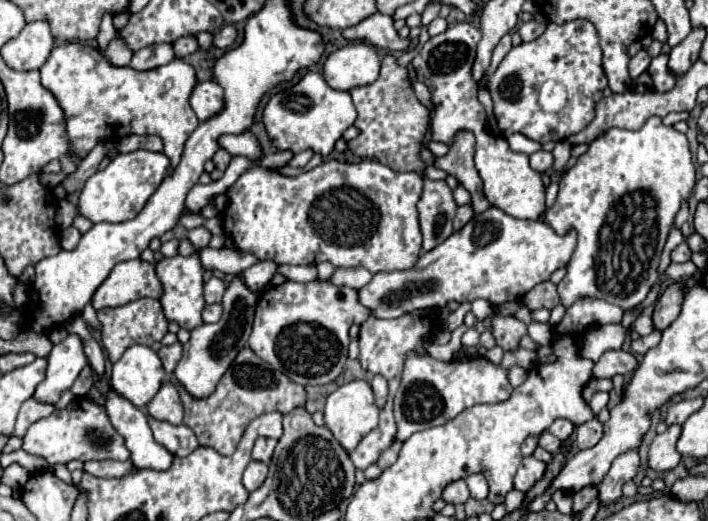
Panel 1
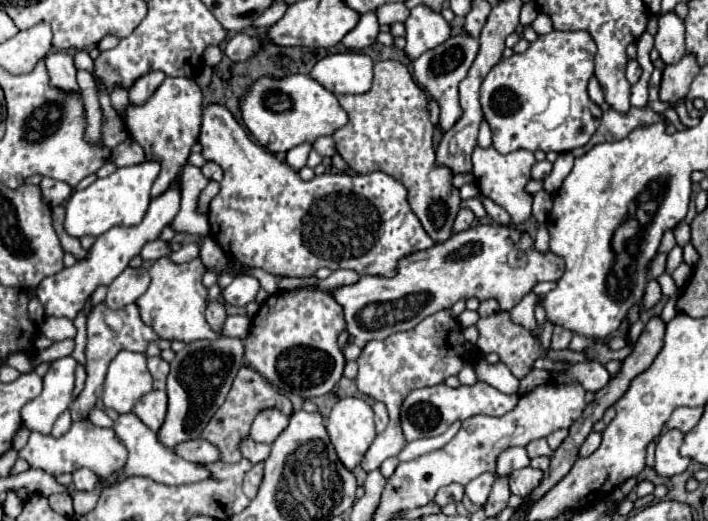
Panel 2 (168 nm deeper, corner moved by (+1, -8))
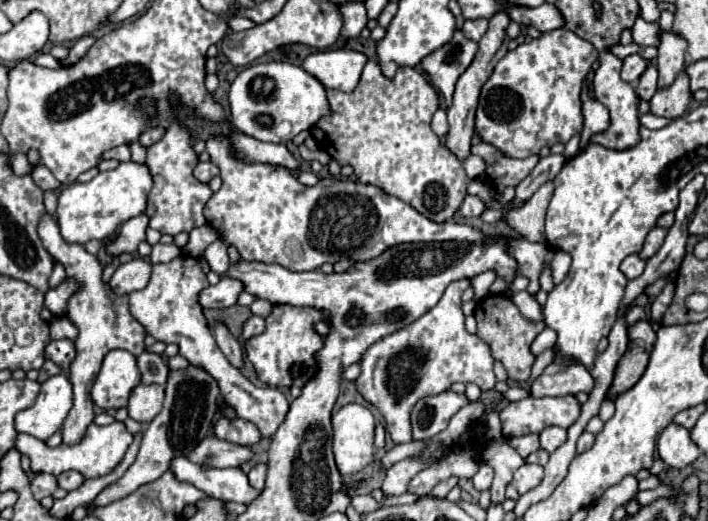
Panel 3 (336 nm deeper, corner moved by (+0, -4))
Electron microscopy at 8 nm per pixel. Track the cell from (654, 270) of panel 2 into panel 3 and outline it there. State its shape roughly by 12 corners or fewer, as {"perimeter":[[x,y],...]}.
{"perimeter":[[639,255],[621,261],[621,273],[633,281],[645,269]]}

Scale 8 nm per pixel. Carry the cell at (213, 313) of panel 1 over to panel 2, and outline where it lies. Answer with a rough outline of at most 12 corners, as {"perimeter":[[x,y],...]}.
{"perimeter":[[226,317],[222,335],[246,337],[250,317]]}

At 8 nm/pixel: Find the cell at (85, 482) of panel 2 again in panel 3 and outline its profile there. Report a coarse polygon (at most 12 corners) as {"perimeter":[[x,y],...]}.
{"perimeter":[[65,471],[57,485],[65,491],[81,487],[85,481],[77,471]]}

